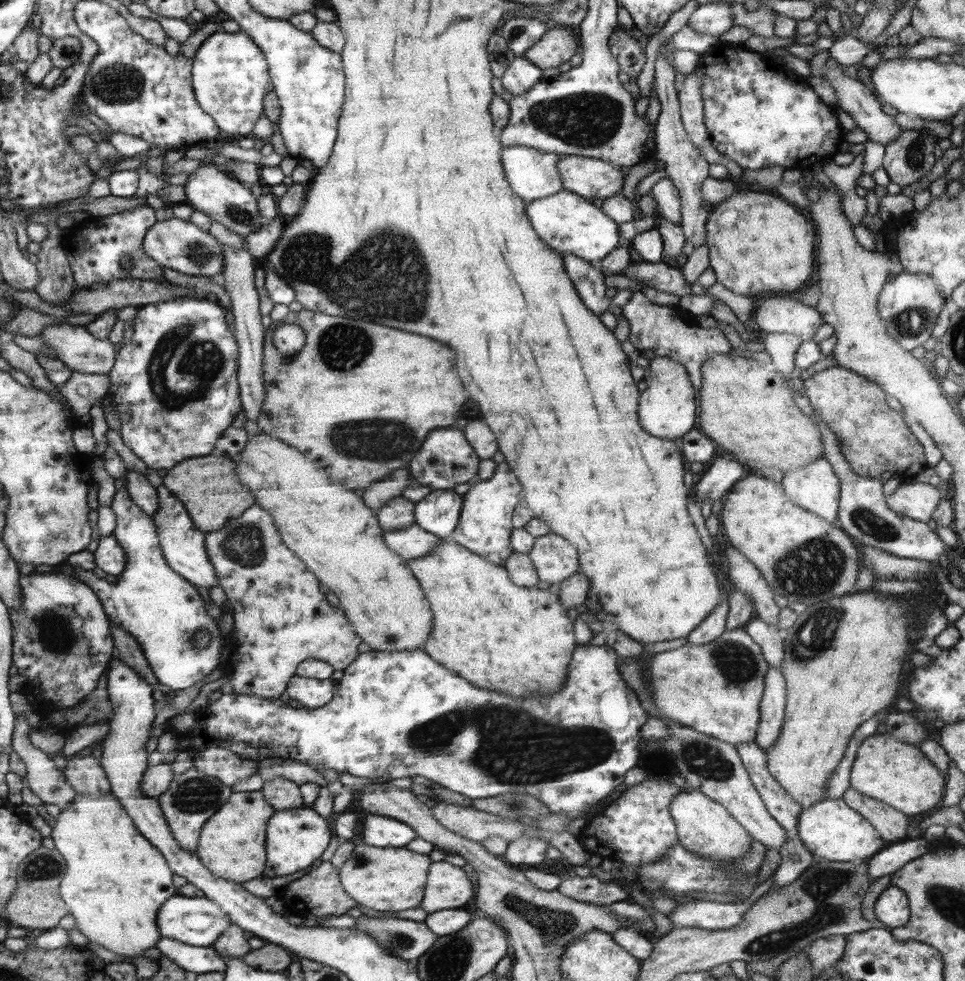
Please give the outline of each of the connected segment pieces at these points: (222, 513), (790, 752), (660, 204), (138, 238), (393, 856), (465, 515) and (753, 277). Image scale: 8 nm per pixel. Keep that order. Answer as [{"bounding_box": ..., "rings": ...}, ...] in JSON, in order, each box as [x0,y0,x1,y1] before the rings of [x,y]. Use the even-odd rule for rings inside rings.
[{"bounding_box":[163,453,257,534],"rings":[[[214,453],[200,456],[194,460],[183,460],[182,464],[178,463],[163,476],[166,488],[174,492],[178,500],[186,500],[185,508],[190,508],[188,511],[193,523],[207,534],[224,528],[229,520],[242,516],[257,502],[250,488],[236,478],[237,462],[232,460]]]},{"bounding_box":[766,590,910,807],"rings":[[[868,590],[856,594],[852,593],[836,596],[830,598],[828,601],[808,606],[806,612],[799,614],[797,622],[784,634],[785,656],[779,669],[788,682],[788,690],[790,690],[790,704],[785,704],[786,720],[784,726],[782,726],[782,730],[786,730],[786,736],[781,735],[779,742],[777,742],[771,750],[766,751],[767,767],[770,774],[775,776],[775,779],[784,787],[784,790],[786,790],[790,796],[793,796],[796,802],[802,804],[802,807],[827,798],[827,796],[825,796],[827,780],[829,776],[833,775],[833,772],[836,771],[836,766],[840,764],[840,760],[842,760],[842,756],[844,756],[844,750],[846,750],[846,744],[850,742],[852,734],[861,727],[861,724],[873,719],[880,711],[884,711],[884,708],[888,709],[888,706],[894,702],[896,692],[898,692],[898,688],[900,688],[900,676],[902,676],[902,670],[904,670],[904,662],[906,662],[906,658],[908,658],[908,654],[910,654],[910,630],[908,630],[910,626],[908,626],[908,624],[910,624],[908,610],[904,610],[904,608],[900,606],[900,600],[894,600],[894,598],[890,598],[890,596],[874,594],[871,590]]]},{"bounding_box":[650,176,683,225],"rings":[[[665,176],[665,178],[658,180],[650,193],[654,195],[657,202],[656,217],[665,218],[680,225],[683,220],[683,204],[680,190],[676,188],[670,178]]]},{"bounding_box":[66,205,164,288],"rings":[[[146,205],[105,216],[94,226],[92,232],[81,232],[84,246],[80,246],[79,250],[66,249],[76,288],[90,288],[98,282],[111,282],[116,279],[161,280],[164,278],[161,265],[156,264],[142,251],[145,236],[154,223],[156,223],[156,212],[152,210],[152,206]],[[124,259],[128,259],[133,264],[130,270],[121,267]]]},{"bounding_box":[338,842,432,912],"rings":[[[363,842],[354,847],[338,877],[346,894],[361,906],[380,912],[400,912],[424,902],[422,894],[425,894],[432,863],[428,854],[416,853],[406,847],[378,848]]]},{"bounding_box":[450,462,525,566],"rings":[[[506,462],[497,463],[495,469],[496,472],[494,471],[489,479],[474,484],[462,495],[463,507],[457,527],[450,539],[465,545],[470,552],[477,553],[478,556],[504,566],[509,556],[514,553],[510,540],[512,529],[514,529],[513,512],[524,499],[525,489]]]},{"bounding_box":[705,187,814,300],"rings":[[[748,187],[738,190],[724,202],[714,205],[705,229],[709,267],[715,272],[718,284],[736,295],[756,300],[778,292],[796,292],[803,290],[814,274],[814,226],[796,206],[773,191],[755,192]]]}]

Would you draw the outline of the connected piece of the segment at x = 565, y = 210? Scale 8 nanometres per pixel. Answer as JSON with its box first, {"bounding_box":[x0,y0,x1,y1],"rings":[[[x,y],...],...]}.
{"bounding_box":[526,190,621,263],"rings":[[[566,190],[530,202],[526,208],[541,240],[557,253],[566,252],[591,263],[599,263],[621,246],[620,225],[592,200]]]}

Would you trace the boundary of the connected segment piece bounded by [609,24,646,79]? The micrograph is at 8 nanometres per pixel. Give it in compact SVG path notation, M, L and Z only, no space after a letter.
M618 24L609 38L609 49L618 60L622 72L626 72L631 79L635 79L646 62L645 52L638 45L638 41L628 35Z

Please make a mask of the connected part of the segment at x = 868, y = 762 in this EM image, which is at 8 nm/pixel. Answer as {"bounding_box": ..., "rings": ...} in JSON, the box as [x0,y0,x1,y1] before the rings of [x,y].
{"bounding_box":[850,731,944,816],"rings":[[[881,731],[866,738],[858,748],[850,787],[912,816],[932,810],[940,804],[944,794],[944,776],[937,765],[932,764],[916,746],[904,744]]]}

